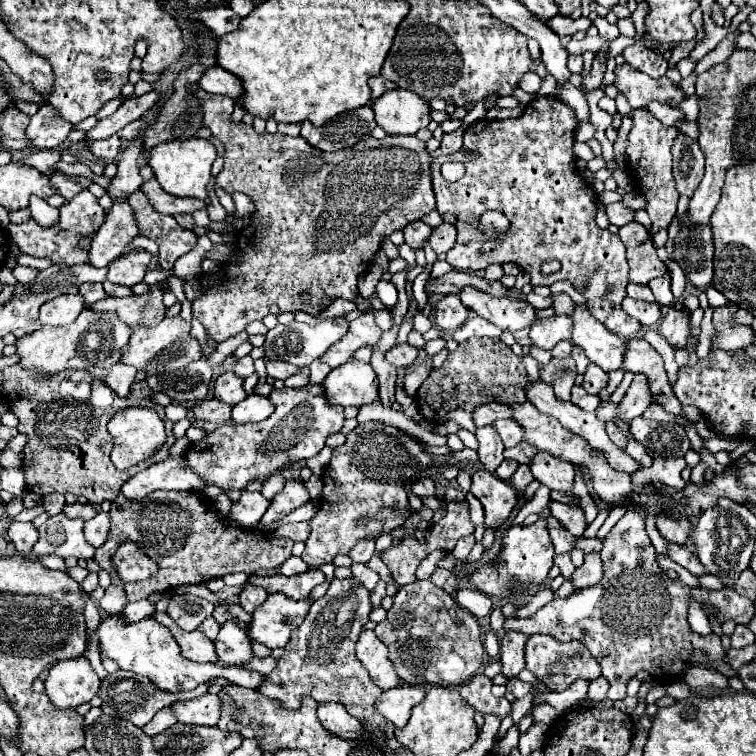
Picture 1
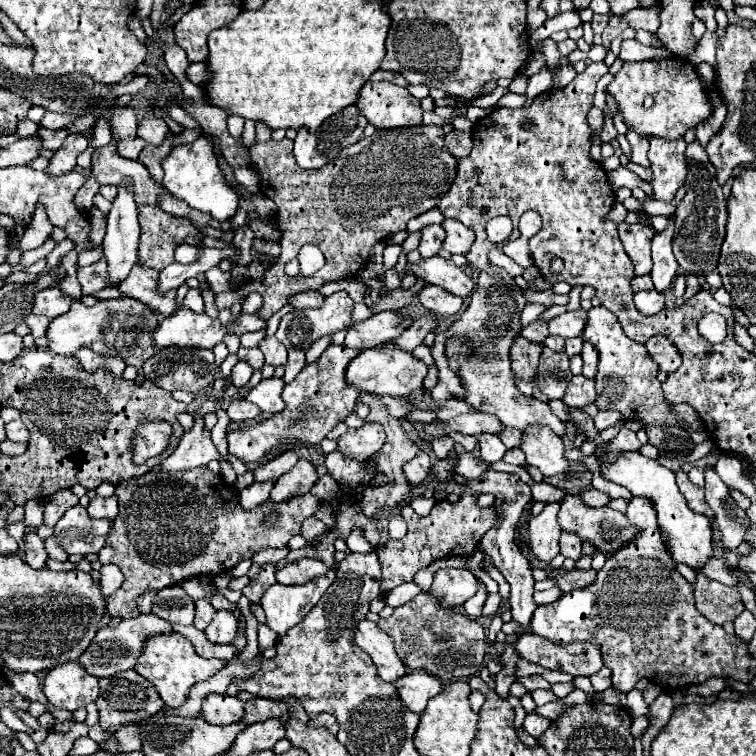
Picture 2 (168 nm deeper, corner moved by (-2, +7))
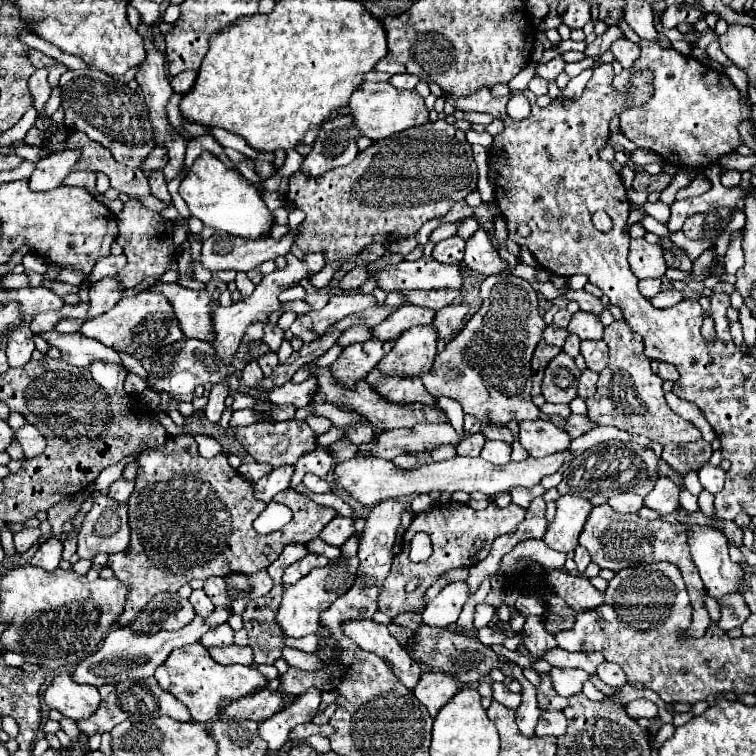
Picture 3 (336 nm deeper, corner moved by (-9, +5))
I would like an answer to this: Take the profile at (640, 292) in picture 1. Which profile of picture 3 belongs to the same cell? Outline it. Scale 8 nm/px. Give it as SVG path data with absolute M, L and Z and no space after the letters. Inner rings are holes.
M640 280L638 282L638 288L640 288L640 292L646 296L646 298L652 298L652 296L656 296L658 292L660 292L660 286L662 286L662 282L660 280Z

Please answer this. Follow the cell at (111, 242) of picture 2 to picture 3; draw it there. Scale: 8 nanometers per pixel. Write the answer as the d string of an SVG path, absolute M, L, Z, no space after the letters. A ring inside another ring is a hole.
M102 278L100 282L92 284L88 318L100 316L100 314L108 312L110 308L114 308L118 304L118 300L124 296L124 292L126 292L126 288L118 286L118 278Z

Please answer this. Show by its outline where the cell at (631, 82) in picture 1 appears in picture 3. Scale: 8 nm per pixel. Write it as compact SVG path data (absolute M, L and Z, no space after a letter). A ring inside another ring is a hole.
M646 40L640 42L640 48L642 54L636 64L616 75L613 86L616 91L630 95L630 80L634 72L652 70L654 94L646 106L630 106L622 112L619 116L622 134L636 142L640 148L664 156L678 168L702 168L710 162L716 162L718 156L734 152L742 144L738 124L750 118L750 110L748 102L740 98L730 78L724 72L714 74L692 56L684 56L674 48L662 48L656 42Z

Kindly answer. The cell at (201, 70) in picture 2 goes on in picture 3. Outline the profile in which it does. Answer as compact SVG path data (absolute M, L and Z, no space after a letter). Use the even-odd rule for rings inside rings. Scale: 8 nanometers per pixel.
M182 72L182 74L174 76L174 78L170 80L170 84L172 84L172 88L174 88L176 92L186 94L186 92L188 92L188 90L194 86L196 76L198 76L198 72Z

